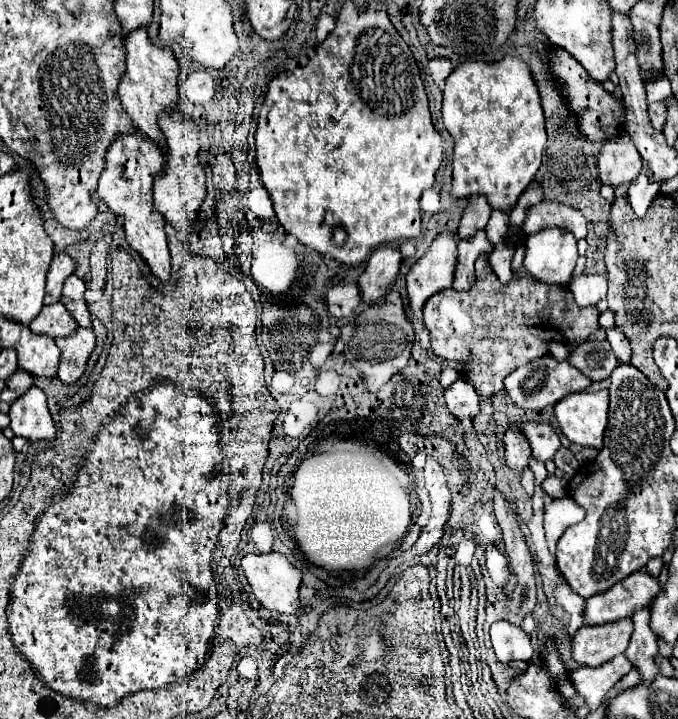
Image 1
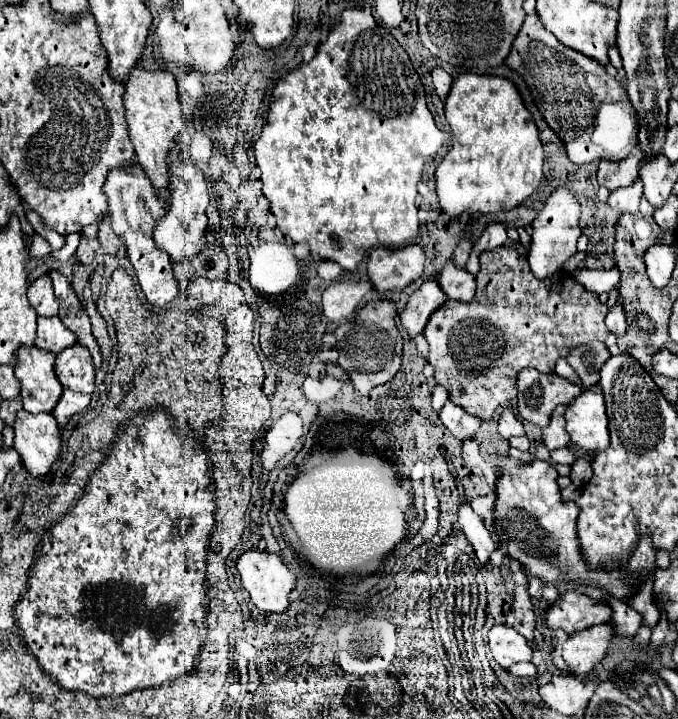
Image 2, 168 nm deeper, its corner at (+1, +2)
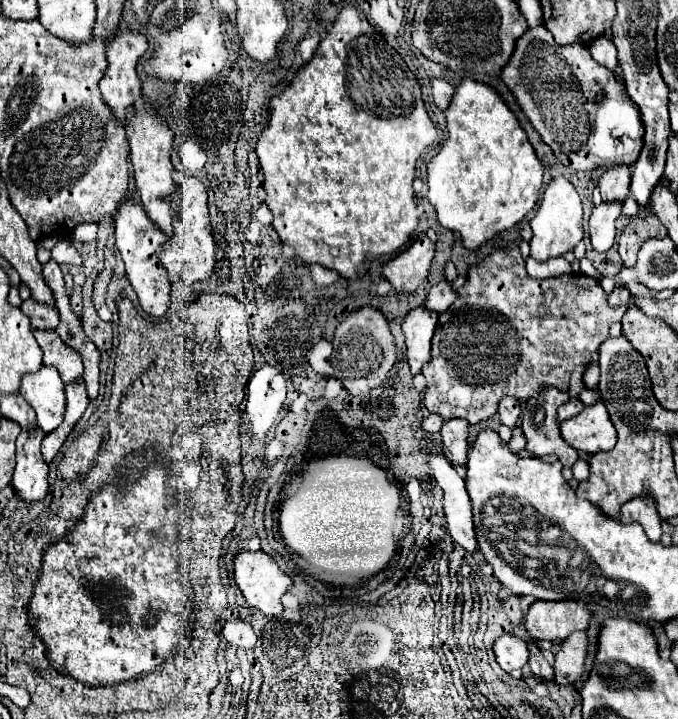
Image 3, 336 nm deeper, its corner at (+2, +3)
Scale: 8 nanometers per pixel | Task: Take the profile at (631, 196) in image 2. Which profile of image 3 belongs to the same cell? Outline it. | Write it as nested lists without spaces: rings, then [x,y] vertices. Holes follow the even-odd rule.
[[[622,202],[600,204],[592,210],[590,216],[590,244],[598,252],[606,252],[614,244],[616,236],[616,218],[622,214]]]

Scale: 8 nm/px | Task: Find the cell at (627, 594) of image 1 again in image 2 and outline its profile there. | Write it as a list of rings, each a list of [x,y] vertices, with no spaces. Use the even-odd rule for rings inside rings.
[[[563,591],[547,609],[547,627],[551,631],[563,629],[565,633],[577,633],[611,619],[611,609],[579,591]]]

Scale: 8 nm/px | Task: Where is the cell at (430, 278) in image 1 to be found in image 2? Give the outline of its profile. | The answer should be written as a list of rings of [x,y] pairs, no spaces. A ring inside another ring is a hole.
[[[427,279],[407,301],[407,307],[401,313],[401,325],[409,333],[409,337],[415,341],[419,335],[423,335],[425,325],[429,317],[445,303],[443,291],[437,287],[437,279]]]

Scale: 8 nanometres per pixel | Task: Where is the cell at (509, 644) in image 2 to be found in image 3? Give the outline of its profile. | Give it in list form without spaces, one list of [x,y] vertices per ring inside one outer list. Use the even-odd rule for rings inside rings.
[[[504,634],[494,640],[496,660],[502,670],[510,672],[514,668],[522,668],[528,662],[528,646],[522,638],[514,634]]]

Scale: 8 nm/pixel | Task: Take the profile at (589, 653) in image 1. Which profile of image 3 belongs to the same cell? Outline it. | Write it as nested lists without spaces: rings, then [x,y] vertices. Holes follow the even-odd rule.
[[[572,632],[556,652],[554,674],[558,684],[574,684],[584,674],[584,660],[588,654],[588,634]]]

